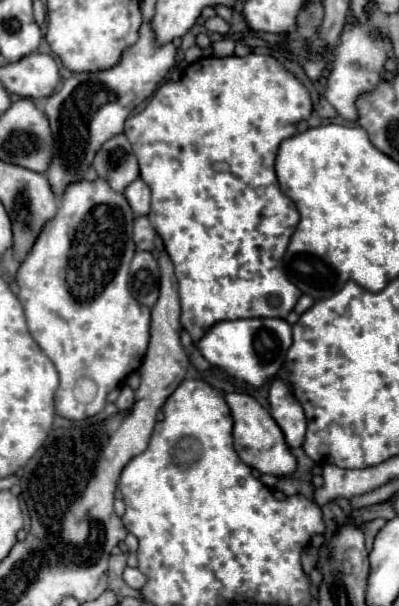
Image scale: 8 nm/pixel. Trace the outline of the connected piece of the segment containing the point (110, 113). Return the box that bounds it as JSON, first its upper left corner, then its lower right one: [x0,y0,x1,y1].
[42,22,174,196]

